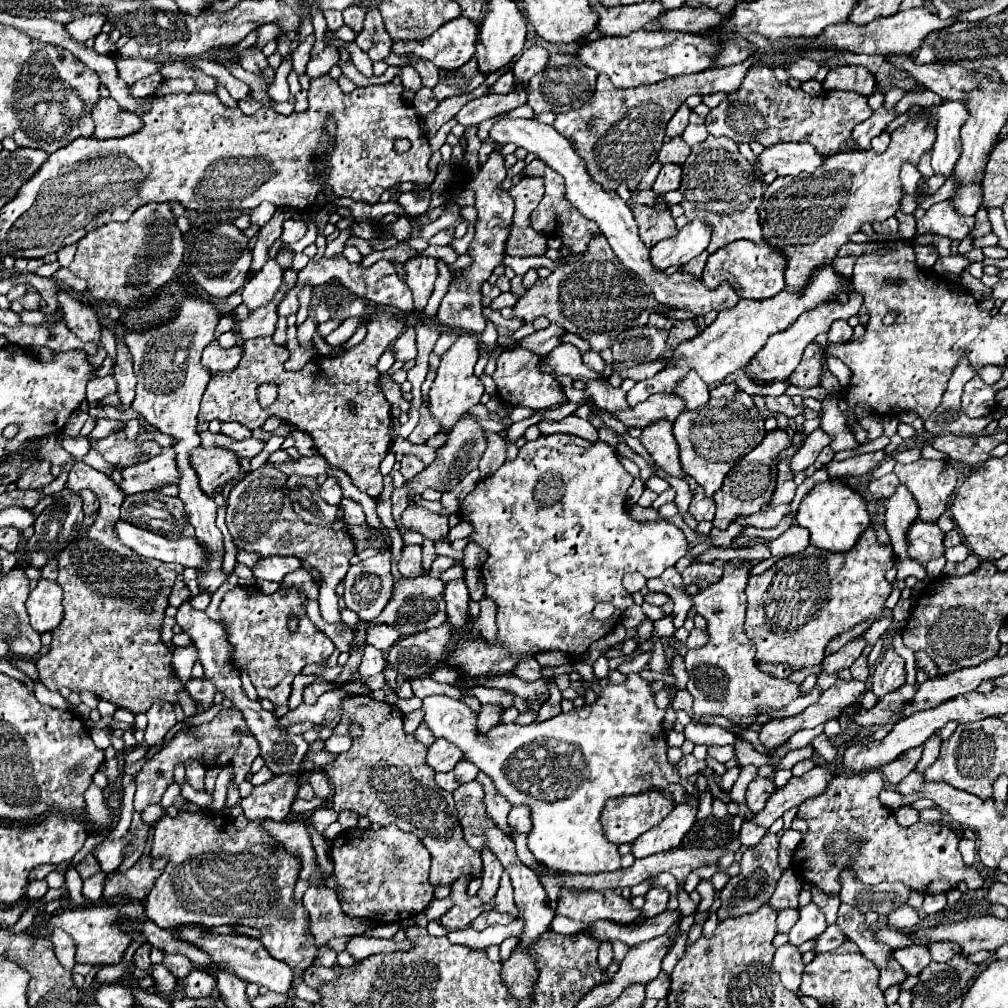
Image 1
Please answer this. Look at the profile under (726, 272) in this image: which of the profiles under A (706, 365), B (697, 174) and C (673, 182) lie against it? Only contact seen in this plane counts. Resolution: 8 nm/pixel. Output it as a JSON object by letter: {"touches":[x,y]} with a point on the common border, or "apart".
{"A":{"touches":[762,298]},"B":{"touches":[738,240]},"C":"apart"}

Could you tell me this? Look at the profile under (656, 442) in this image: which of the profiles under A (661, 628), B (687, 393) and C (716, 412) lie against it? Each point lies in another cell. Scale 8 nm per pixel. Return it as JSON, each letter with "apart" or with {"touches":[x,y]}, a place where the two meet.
{"A":"apart","B":"apart","C":{"touches":[678,449]}}

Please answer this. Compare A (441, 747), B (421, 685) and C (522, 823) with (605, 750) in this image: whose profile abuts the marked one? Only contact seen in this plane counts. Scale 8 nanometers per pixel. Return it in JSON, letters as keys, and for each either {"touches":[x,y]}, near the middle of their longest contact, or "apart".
{"A":{"touches":[452,745]},"B":{"touches":[444,694]},"C":{"touches":[530,814]}}

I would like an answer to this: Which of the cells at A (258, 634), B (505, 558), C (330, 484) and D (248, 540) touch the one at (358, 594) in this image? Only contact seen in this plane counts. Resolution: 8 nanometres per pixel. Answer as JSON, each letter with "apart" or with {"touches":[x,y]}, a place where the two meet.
{"A":"apart","B":"apart","C":"apart","D":{"touches":[346,574]}}

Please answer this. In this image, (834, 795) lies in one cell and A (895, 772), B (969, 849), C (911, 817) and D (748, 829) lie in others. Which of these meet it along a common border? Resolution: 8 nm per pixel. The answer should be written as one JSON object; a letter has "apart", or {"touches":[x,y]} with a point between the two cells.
{"A":{"touches":[882,777]},"B":{"touches":[962,856]},"C":{"touches":[900,824]},"D":"apart"}

